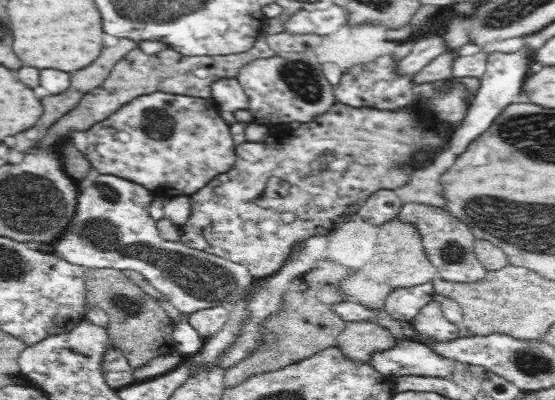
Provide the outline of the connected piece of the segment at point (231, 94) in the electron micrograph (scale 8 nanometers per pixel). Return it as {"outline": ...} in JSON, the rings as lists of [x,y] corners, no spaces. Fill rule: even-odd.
{"outline":[[[219,78],[210,88],[218,113],[228,124],[236,122],[233,115],[236,110],[248,109],[248,97],[236,78]]]}

